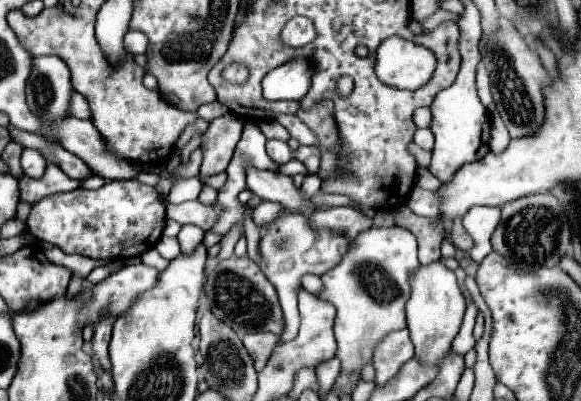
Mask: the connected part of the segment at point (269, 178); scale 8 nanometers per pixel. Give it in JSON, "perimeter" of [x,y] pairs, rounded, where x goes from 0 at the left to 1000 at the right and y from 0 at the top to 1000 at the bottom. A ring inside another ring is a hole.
{"perimeter":[[[437,414],[423,419],[423,464],[448,489],[451,499],[478,504],[492,524],[544,524],[534,509],[534,494],[523,489],[506,459],[499,439],[468,424],[444,424]]]}

